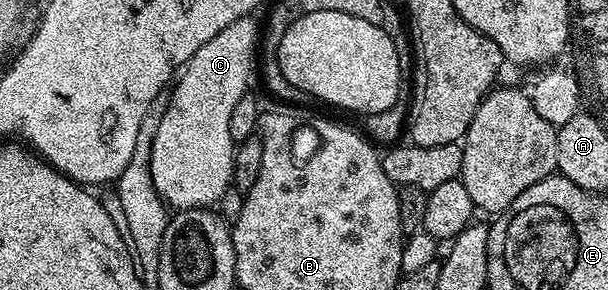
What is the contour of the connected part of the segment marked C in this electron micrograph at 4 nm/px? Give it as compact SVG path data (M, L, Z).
M244 16L231 22L231 26L223 26L223 30L219 30L211 42L195 50L168 93L169 105L165 112L160 113L150 148L149 166L154 188L170 209L209 208L216 205L232 185L235 141L231 138L231 114L250 91L253 63L256 65L259 60L259 24L255 21L253 16Z

